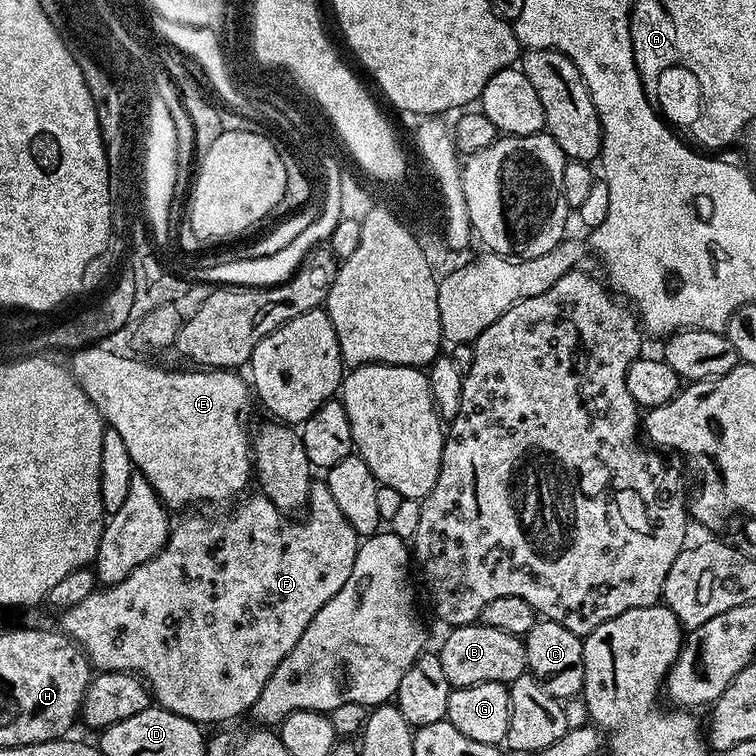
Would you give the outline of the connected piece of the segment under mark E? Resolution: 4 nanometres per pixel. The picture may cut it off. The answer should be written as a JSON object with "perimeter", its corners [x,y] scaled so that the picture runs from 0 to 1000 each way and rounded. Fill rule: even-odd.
{"perimeter":[[[123,458],[119,460],[104,460],[102,466],[94,467],[95,487],[93,481],[93,496],[103,505],[103,511],[119,526],[119,532],[130,542],[130,548],[138,554],[139,562],[156,569],[157,577],[167,585],[167,595],[172,595],[179,623],[193,631],[198,643],[217,663],[224,673],[243,672],[258,661],[302,661],[306,656],[316,657],[323,644],[336,630],[336,604],[331,586],[331,570],[328,571],[328,554],[333,550],[333,534],[336,536],[336,519],[329,504],[317,499],[319,493],[312,489],[298,489],[282,487],[279,489],[254,489],[259,492],[231,492],[228,487],[210,487],[206,481],[194,481],[190,476],[179,476],[175,471],[157,471],[153,466],[138,460],[143,458]]]}

